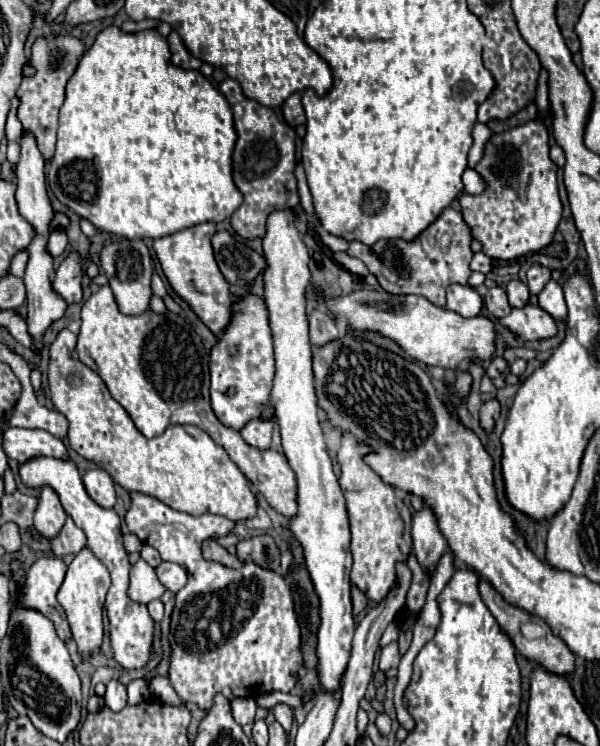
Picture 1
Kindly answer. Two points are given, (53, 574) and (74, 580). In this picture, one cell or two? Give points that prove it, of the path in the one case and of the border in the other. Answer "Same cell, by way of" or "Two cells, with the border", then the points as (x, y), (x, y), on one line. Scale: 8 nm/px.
Two cells, with the border (67, 566), (67, 573), (57, 594), (57, 602), (65, 610), (72, 637)

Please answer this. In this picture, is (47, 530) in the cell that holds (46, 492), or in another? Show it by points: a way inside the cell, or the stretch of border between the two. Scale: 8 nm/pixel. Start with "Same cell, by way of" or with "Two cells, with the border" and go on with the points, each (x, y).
Same cell, by way of (46, 529)

